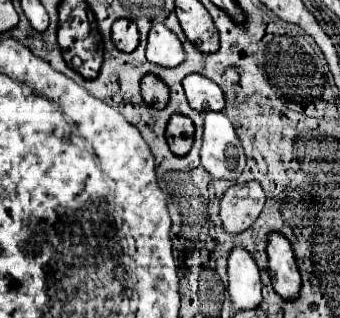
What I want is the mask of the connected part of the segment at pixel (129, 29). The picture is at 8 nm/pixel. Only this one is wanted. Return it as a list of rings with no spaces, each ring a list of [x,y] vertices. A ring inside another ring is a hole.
[[[117,19],[113,23],[113,33],[111,33],[111,39],[115,43],[115,47],[119,51],[133,51],[139,43],[139,31],[137,31],[137,25],[135,21],[131,19]]]

